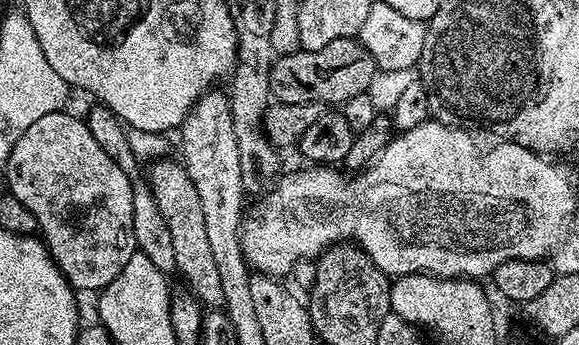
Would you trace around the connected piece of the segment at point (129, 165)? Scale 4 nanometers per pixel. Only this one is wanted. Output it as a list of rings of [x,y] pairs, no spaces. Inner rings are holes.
[[[98,103],[92,104],[89,113],[85,115],[85,120],[93,137],[97,143],[104,148],[105,153],[117,163],[121,171],[124,171],[133,188],[133,235],[135,246],[138,252],[147,255],[149,260],[156,265],[157,269],[166,275],[172,274],[176,270],[176,256],[173,248],[173,237],[169,227],[166,226],[165,217],[161,214],[161,209],[157,206],[156,199],[153,198],[151,185],[147,181],[144,168],[140,167],[141,161],[129,146],[126,126],[123,125],[119,117],[107,105]]]

